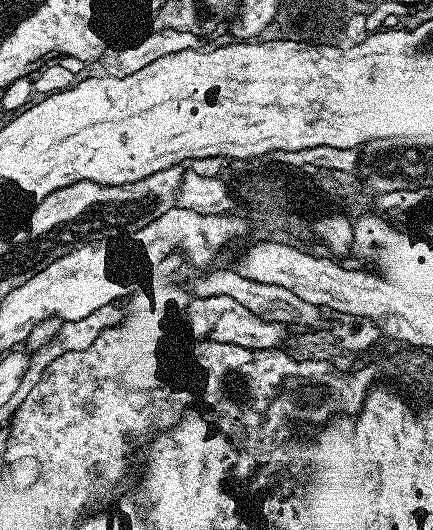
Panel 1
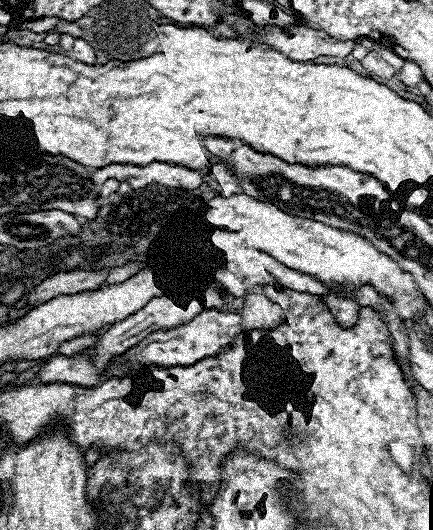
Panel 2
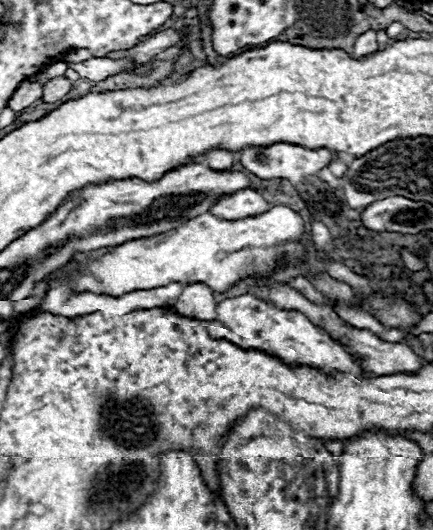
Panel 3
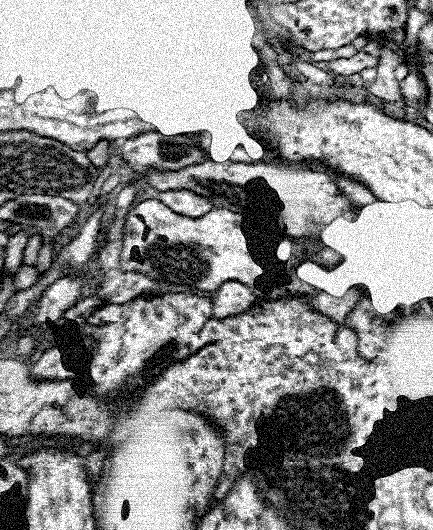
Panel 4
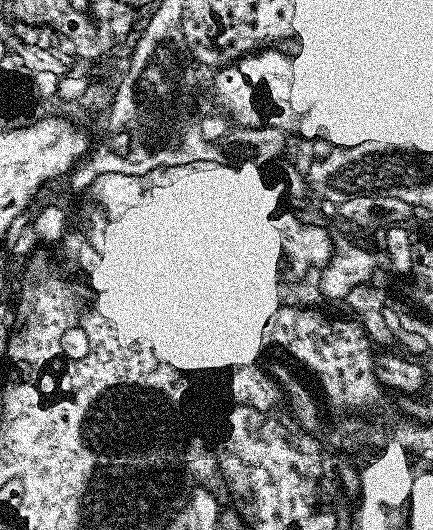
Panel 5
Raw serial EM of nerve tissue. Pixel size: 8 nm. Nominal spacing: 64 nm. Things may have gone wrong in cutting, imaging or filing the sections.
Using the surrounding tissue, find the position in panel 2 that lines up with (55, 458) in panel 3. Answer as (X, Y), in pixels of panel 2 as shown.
(358, 445)

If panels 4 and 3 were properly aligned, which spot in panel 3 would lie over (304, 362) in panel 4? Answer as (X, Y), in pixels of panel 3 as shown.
(127, 357)

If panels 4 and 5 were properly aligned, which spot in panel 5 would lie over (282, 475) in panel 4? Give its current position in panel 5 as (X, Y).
(162, 473)

